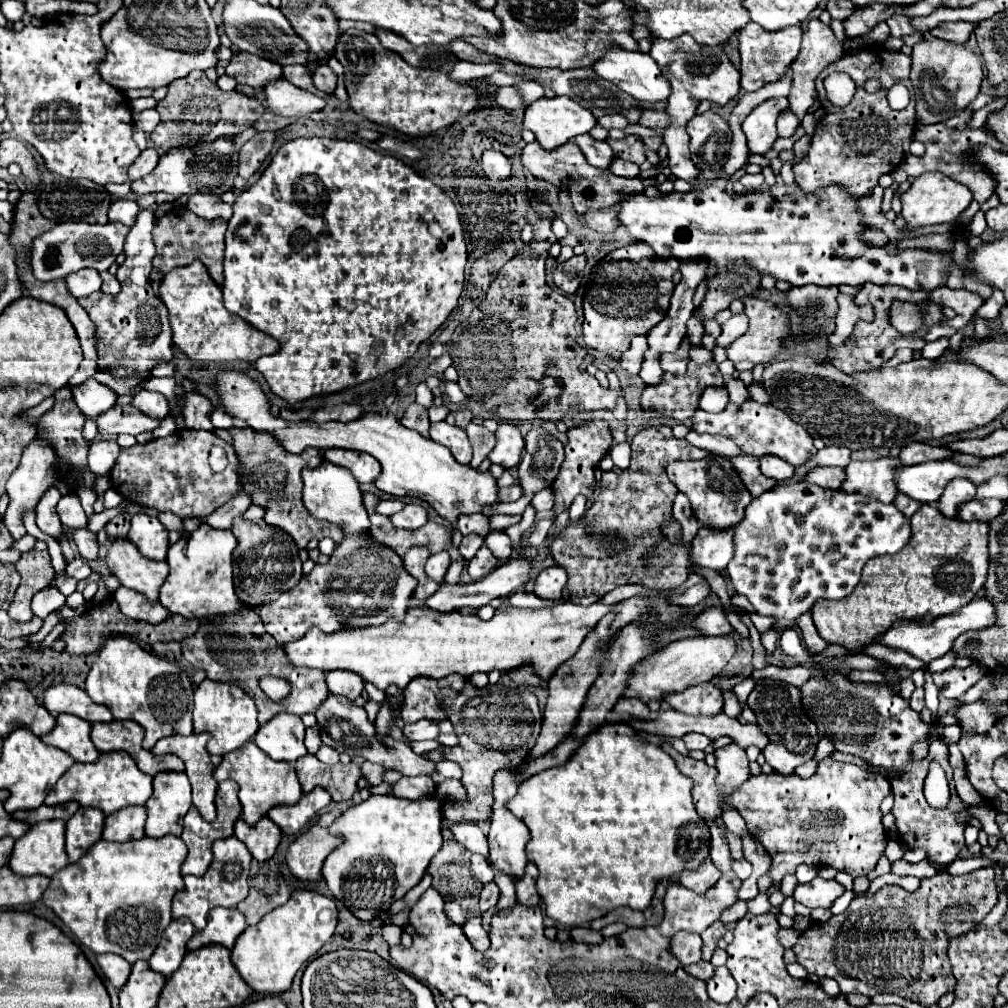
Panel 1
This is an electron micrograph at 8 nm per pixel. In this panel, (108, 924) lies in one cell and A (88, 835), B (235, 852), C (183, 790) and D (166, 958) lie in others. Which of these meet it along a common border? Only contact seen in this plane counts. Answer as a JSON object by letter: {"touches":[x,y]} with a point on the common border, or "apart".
{"A":{"touches":[85,853]},"B":{"touches":[175,894]},"C":{"touches":[162,836]},"D":{"touches":[159,940]}}

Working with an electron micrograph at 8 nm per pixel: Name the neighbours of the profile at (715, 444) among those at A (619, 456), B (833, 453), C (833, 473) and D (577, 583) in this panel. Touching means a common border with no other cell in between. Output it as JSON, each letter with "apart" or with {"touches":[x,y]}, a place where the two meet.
{"A":"apart","B":"apart","C":"apart","D":{"touches":[697,446]}}

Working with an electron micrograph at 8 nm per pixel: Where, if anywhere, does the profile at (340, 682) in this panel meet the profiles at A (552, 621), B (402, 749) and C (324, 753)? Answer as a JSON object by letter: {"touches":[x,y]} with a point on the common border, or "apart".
{"A":{"touches":[349,671]},"B":{"touches":[341,696]},"C":"apart"}

